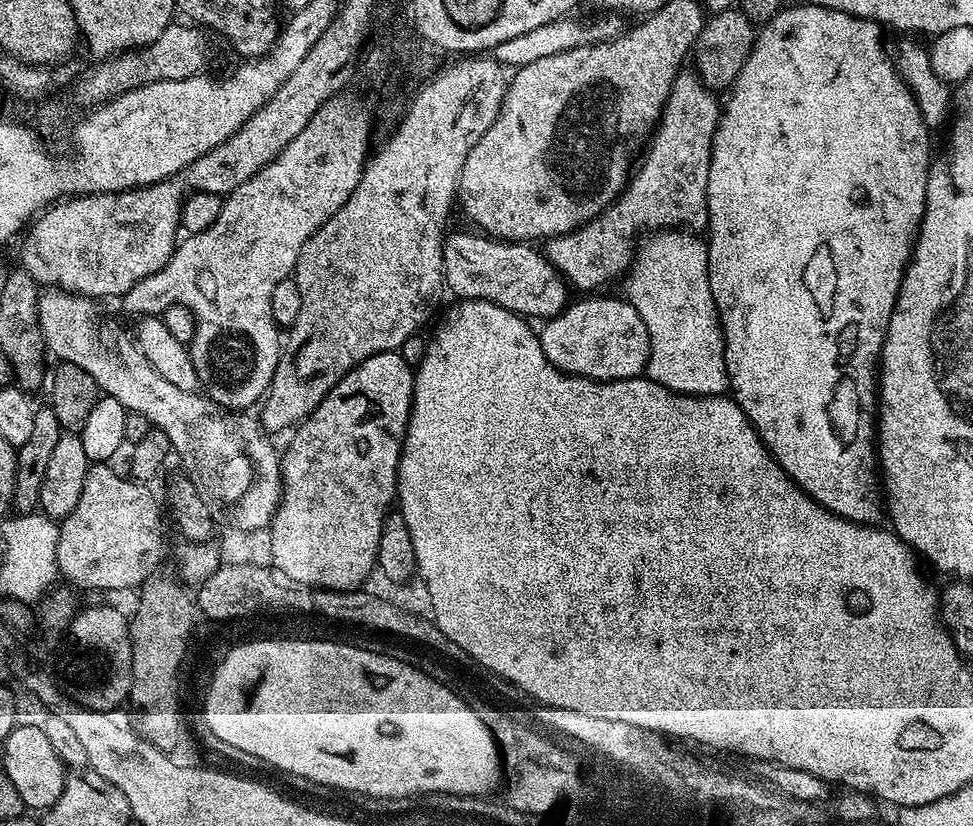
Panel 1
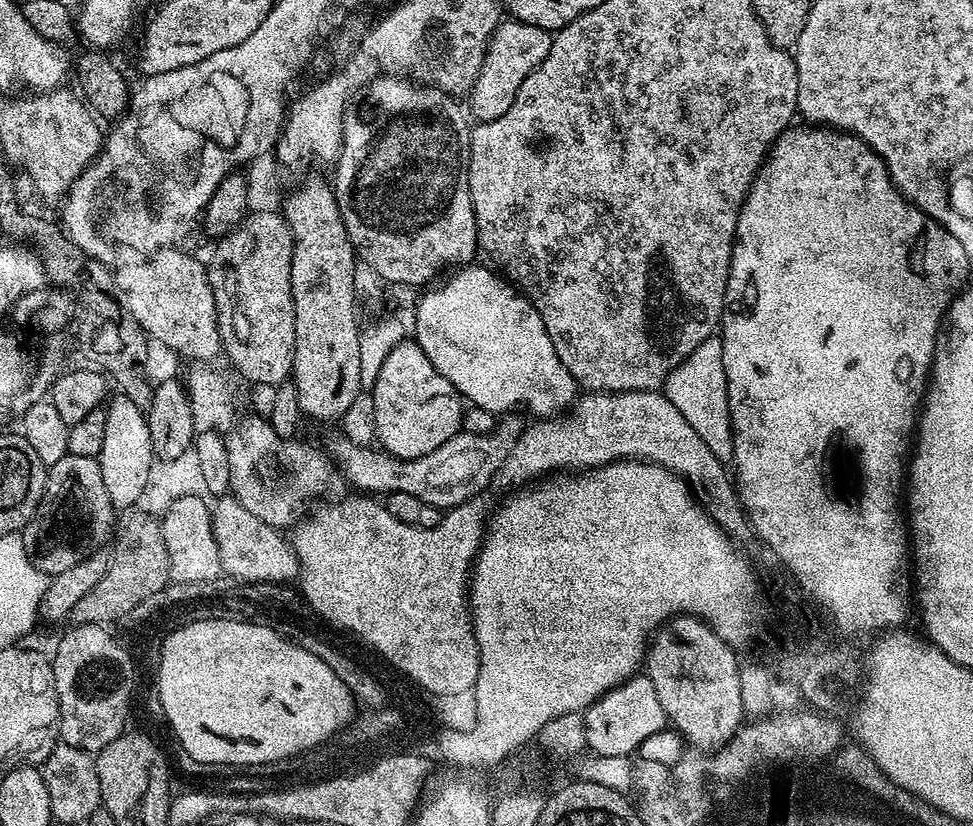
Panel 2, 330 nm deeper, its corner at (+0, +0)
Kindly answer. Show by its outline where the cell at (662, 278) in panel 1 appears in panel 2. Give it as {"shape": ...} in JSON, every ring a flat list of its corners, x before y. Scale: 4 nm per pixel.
{"shape":[[713,334,696,347,674,371,670,372,662,385,662,391,674,406,678,406,678,414,698,430,698,438,710,446,710,450,720,461,724,462,732,454,732,419,728,413,728,387,726,386,726,370,722,362,722,342,720,336]]}

